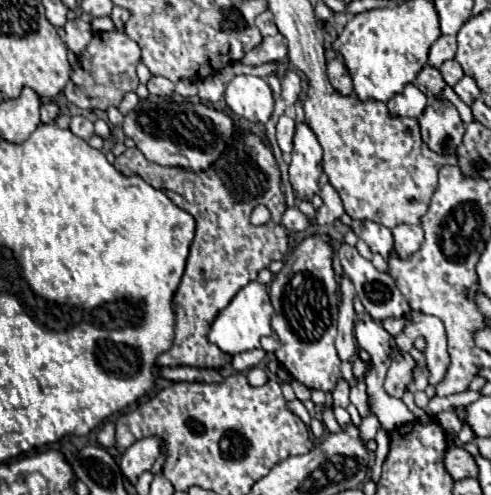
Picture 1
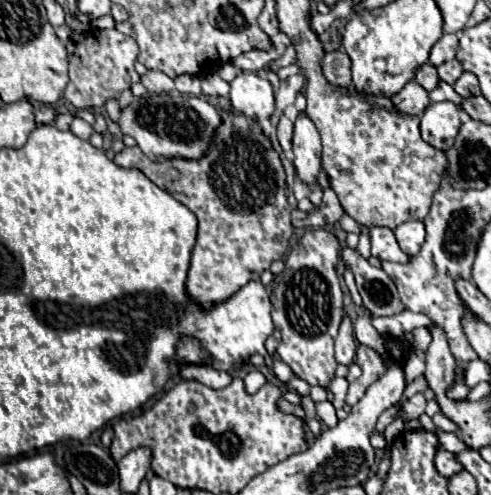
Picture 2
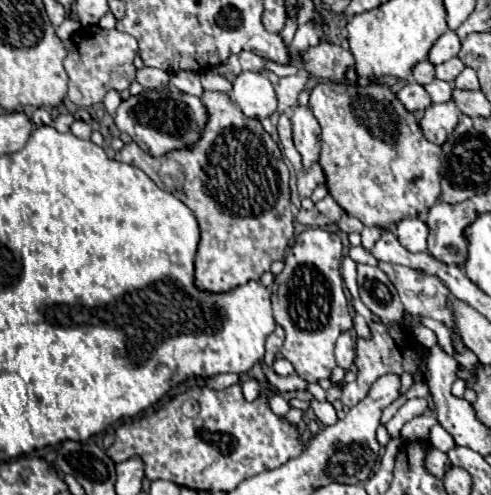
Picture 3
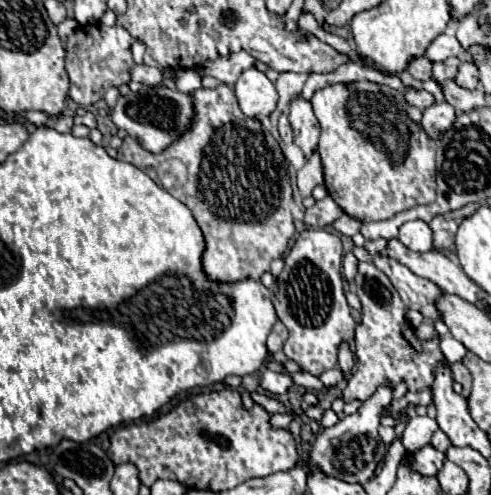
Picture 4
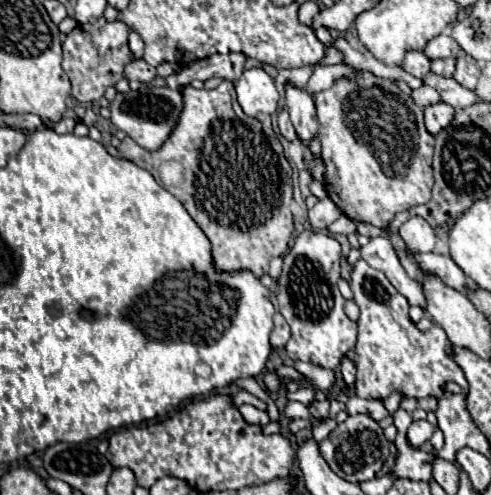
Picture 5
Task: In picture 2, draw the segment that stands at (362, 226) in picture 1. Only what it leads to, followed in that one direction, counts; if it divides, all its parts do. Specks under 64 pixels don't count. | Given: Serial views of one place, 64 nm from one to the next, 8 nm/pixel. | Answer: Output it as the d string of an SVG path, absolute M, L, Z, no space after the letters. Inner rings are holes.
M368 228L368 232L372 240L372 256L400 264L406 264L410 260L410 256L400 250L396 236L390 228Z

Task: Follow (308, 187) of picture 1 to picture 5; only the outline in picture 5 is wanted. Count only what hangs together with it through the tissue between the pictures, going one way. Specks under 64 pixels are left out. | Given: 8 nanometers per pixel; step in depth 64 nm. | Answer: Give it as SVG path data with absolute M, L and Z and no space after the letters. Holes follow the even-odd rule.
M286 84L286 108L290 112L290 120L296 128L302 144L310 144L312 136L318 132L316 106L314 98L306 88L298 88L294 84Z

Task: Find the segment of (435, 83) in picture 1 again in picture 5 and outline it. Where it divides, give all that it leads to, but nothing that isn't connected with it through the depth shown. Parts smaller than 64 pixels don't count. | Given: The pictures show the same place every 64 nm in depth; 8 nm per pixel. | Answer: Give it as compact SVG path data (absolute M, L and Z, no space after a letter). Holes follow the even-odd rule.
M408 50L404 56L404 62L402 62L402 68L412 76L422 78L424 74L430 72L430 60L420 50Z

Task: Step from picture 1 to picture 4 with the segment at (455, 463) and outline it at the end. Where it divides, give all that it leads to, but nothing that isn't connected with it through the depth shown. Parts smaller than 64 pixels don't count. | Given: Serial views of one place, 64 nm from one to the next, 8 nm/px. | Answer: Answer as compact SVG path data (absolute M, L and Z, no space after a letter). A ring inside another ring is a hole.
M424 446L414 454L408 452L408 456L412 456L412 468L416 468L416 472L420 472L422 476L436 476L446 458L442 452L438 452L432 446Z

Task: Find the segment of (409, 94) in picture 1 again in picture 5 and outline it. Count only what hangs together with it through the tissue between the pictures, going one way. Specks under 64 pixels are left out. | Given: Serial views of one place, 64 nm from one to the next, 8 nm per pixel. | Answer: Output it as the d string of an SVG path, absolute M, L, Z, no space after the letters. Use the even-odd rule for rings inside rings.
M426 84L420 86L418 90L412 90L412 98L414 98L414 102L416 102L418 106L422 106L422 108L440 102L440 94L438 94L434 88L426 86Z

